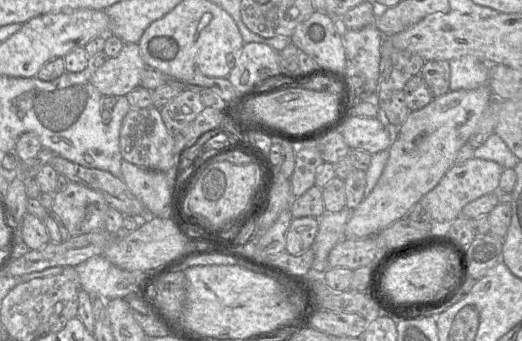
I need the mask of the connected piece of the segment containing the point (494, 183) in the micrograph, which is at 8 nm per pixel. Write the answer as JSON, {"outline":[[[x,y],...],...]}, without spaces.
{"outline":[[[471,158],[462,164],[454,164],[419,203],[426,209],[433,221],[441,226],[447,226],[461,216],[462,209],[468,203],[498,190],[503,169],[494,161],[478,158]]]}

